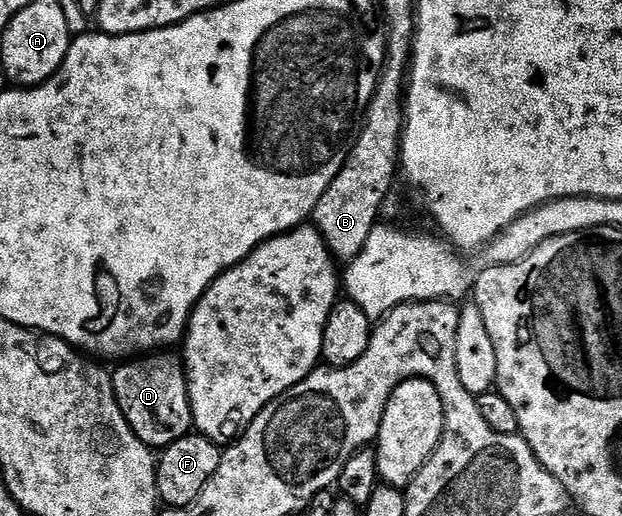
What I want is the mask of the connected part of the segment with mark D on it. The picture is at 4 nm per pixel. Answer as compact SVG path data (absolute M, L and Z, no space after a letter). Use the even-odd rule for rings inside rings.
M151 353L146 357L135 357L130 361L118 364L119 368L111 371L111 380L115 390L115 400L125 413L125 421L129 421L131 431L145 446L162 449L181 437L192 434L191 402L187 393L187 373L183 369L183 360L175 353Z

